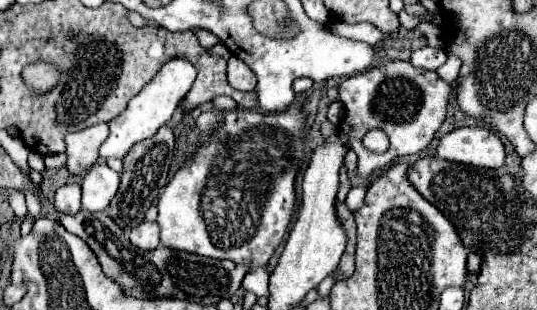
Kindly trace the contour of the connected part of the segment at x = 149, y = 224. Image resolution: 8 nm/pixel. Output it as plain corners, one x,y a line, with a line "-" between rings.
141,221
129,235
133,245
139,249
155,249
159,241
159,225
155,221

